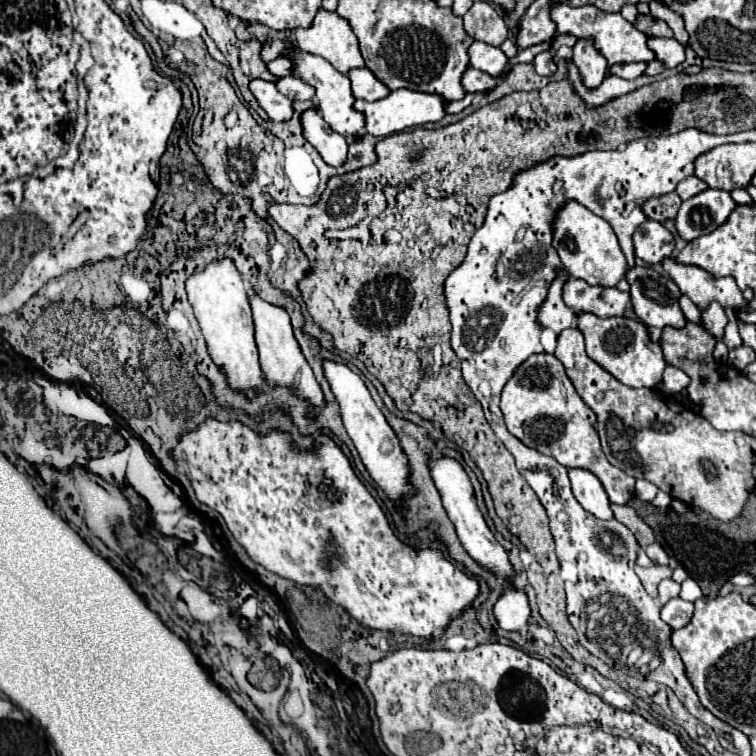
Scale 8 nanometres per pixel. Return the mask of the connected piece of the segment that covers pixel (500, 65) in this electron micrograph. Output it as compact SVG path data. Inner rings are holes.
M474 42L468 50L470 54L470 66L476 70L482 70L486 74L490 74L492 78L500 78L506 74L506 66L508 66L508 58L506 54L490 44L482 44L482 42Z

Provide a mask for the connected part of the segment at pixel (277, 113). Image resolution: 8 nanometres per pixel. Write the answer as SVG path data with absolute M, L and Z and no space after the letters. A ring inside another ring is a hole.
M256 78L250 82L250 90L256 96L258 104L266 110L266 114L272 122L288 122L292 118L292 114L294 114L292 100L286 98L284 94L280 94L272 82Z

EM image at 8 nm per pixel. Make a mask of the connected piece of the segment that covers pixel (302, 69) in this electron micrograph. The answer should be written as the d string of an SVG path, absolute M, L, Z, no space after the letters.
M300 50L298 52L290 52L286 56L296 62L294 72L300 74L304 82L308 82L310 86L316 88L316 106L318 106L322 118L330 124L330 128L336 130L338 134L342 134L348 144L354 144L358 138L362 138L366 134L366 122L364 122L362 112L358 112L354 108L356 98L354 98L352 88L350 88L350 78L346 74L338 72L332 64L328 64L320 56L314 56L314 54L308 54L308 52L300 52Z

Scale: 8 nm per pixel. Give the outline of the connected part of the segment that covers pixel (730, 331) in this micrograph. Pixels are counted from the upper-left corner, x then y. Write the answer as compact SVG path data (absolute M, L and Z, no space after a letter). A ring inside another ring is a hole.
M728 308L725 310L725 313L728 318L728 324L724 330L723 342L726 344L729 350L732 350L741 346L743 342L738 332L738 326L734 312Z

